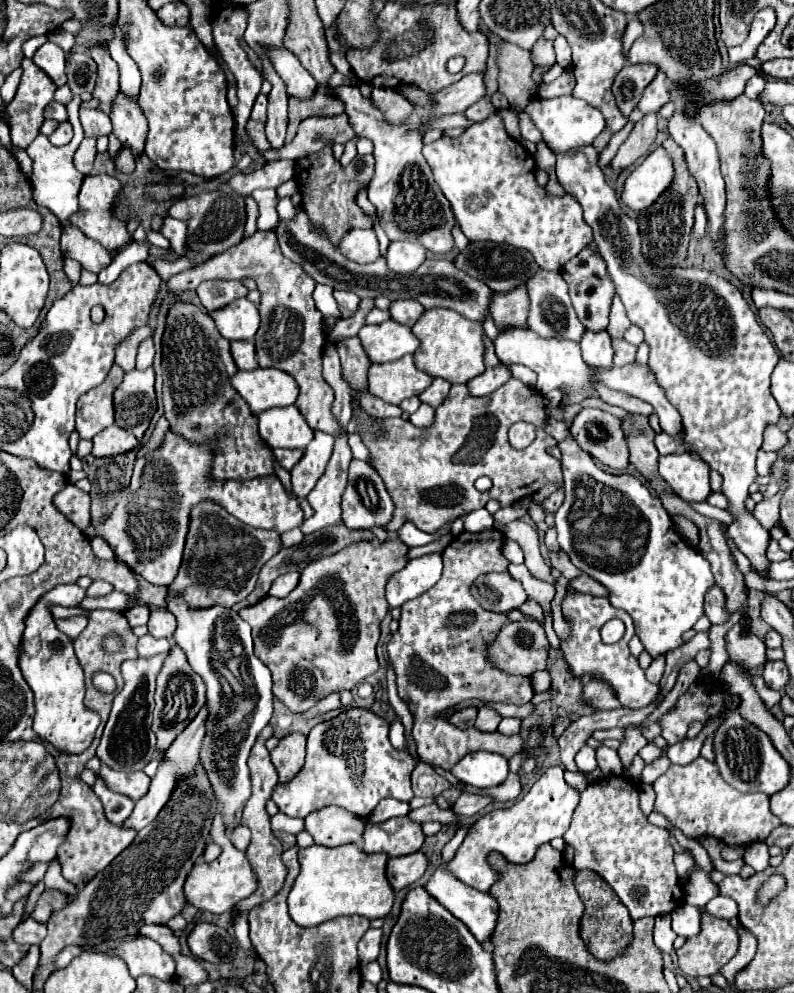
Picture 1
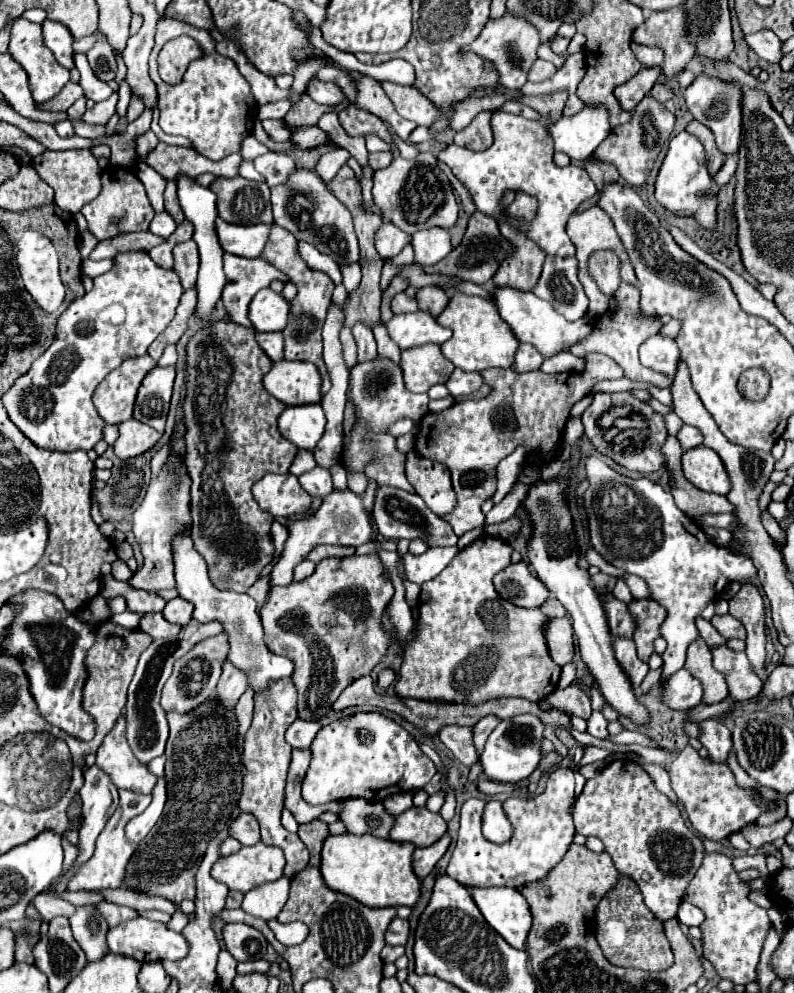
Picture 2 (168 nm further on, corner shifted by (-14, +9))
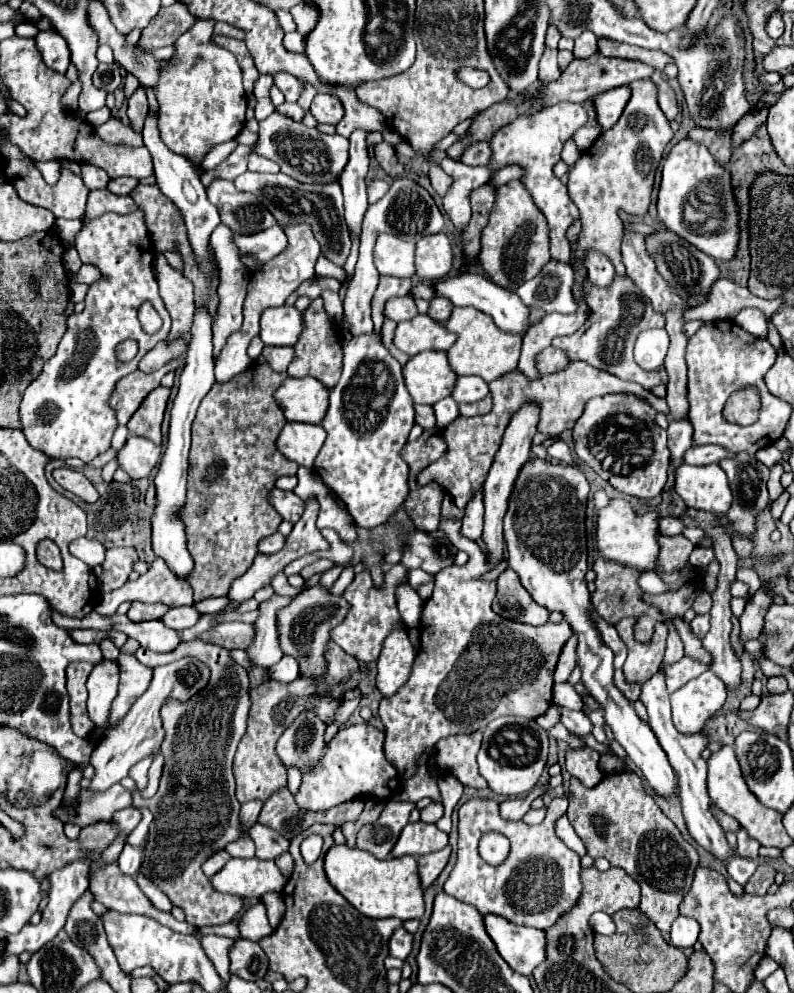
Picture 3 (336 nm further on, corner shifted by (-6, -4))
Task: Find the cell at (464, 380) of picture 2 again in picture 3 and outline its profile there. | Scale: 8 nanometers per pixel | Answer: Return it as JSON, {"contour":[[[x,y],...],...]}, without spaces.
{"contour":[[[460,376],[454,384],[452,398],[456,402],[478,402],[488,394],[488,384],[476,376]]]}

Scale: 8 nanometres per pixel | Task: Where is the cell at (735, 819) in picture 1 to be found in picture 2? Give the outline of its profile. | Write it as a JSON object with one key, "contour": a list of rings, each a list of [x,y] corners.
{"contour":[[[690,745],[672,761],[668,773],[672,789],[678,795],[678,799],[684,803],[692,827],[712,841],[722,841],[732,833],[740,831],[742,827],[756,823],[756,819],[766,809],[752,799],[750,791],[746,793],[746,789],[740,789],[736,785],[730,767],[714,763],[712,759],[702,759],[698,751],[694,751]]]}

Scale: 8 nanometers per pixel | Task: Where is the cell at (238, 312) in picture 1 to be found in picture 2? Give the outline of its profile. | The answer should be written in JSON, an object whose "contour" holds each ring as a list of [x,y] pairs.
{"contour":[[[270,287],[258,291],[250,303],[250,321],[257,332],[282,331],[290,313],[290,301],[274,293]]]}

